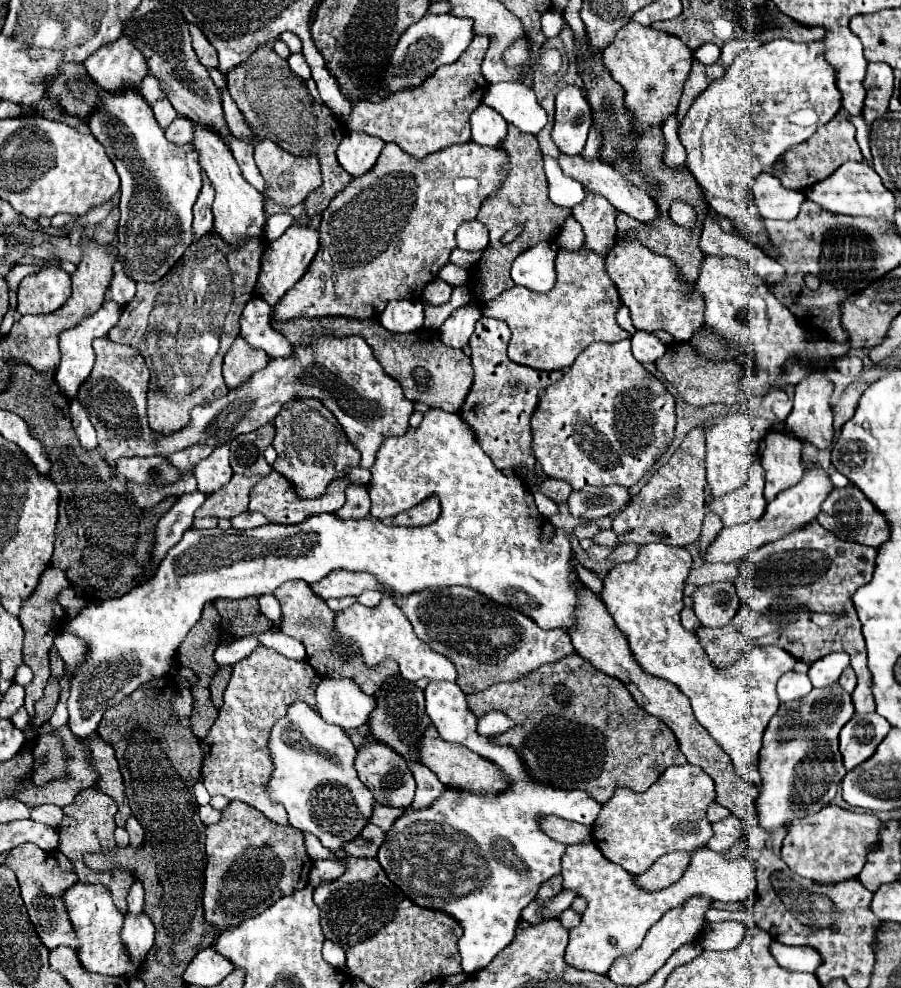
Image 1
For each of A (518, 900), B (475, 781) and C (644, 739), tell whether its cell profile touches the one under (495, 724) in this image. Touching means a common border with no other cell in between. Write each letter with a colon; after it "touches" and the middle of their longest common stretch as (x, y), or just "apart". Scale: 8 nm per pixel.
A: touches (478, 732)
B: apart
C: touches (503, 714)

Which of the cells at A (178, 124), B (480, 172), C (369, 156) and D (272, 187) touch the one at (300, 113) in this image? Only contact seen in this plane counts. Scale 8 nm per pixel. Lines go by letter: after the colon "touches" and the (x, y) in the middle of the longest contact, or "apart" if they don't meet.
A: apart
B: touches (336, 194)
C: touches (337, 157)
D: touches (298, 155)

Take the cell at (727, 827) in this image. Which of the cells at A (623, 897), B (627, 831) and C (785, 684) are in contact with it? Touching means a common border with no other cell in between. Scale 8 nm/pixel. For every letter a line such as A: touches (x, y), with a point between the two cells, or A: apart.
A: touches (713, 850)
B: touches (712, 834)
C: apart

